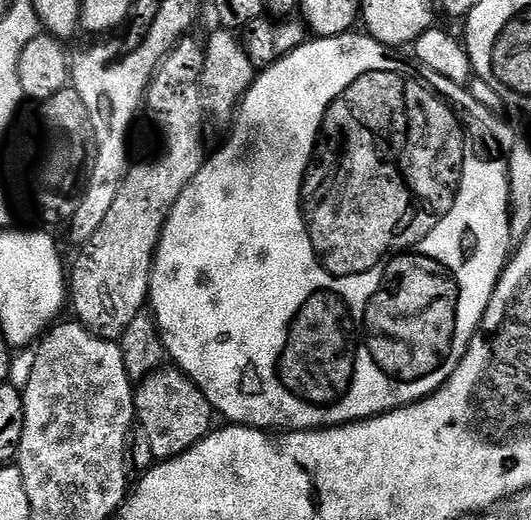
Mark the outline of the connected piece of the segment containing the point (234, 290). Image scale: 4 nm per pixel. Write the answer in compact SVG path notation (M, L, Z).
M347 32L331 38L315 37L296 47L288 56L284 56L276 64L265 67L255 77L252 88L242 98L238 113L232 119L229 127L230 135L226 143L199 165L189 183L176 200L166 223L162 235L158 240L158 251L154 253L154 267L150 273L149 309L154 321L162 334L162 345L165 346L169 361L183 374L188 375L204 392L208 404L215 415L226 417L227 423L236 426L253 426L256 430L267 432L289 432L291 430L325 430L327 426L347 426L349 422L363 422L365 418L375 418L393 410L399 410L413 402L437 392L456 372L460 360L464 360L464 352L468 352L468 344L476 336L480 324L484 320L484 312L488 312L488 304L492 294L496 292L496 284L504 272L507 262L512 257L512 243L510 240L510 172L507 159L498 151L498 138L492 131L482 130L482 118L470 114L466 109L473 107L473 96L468 92L450 92L454 94L438 94L434 87L435 79L429 73L423 72L413 61L405 62L402 58L394 58L395 51L391 47L378 42L365 32Z

